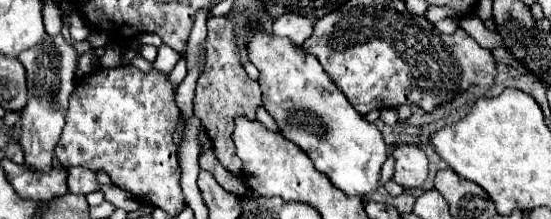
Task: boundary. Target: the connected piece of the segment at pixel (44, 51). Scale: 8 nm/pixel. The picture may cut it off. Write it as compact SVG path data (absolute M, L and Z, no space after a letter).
M47 36L39 46L33 46L31 50L25 50L23 56L19 56L21 64L27 70L27 106L23 110L21 120L21 148L25 152L25 166L37 170L37 172L49 172L53 166L53 148L59 140L61 128L63 128L63 110L67 106L67 98L71 96L73 78L77 70L77 52L71 48L63 36Z

